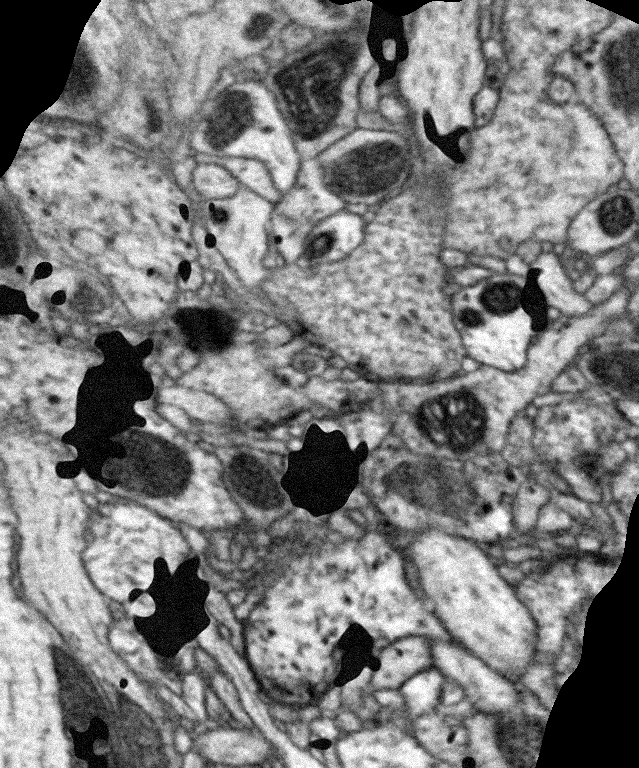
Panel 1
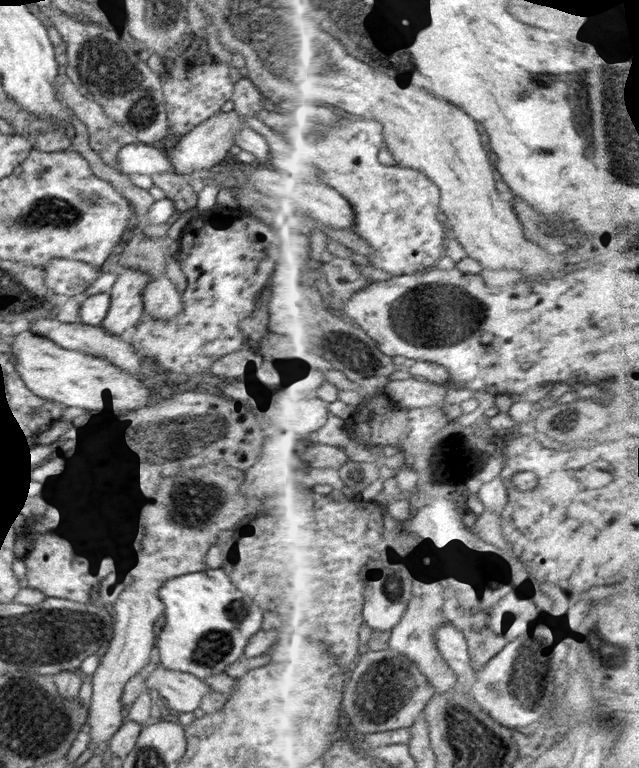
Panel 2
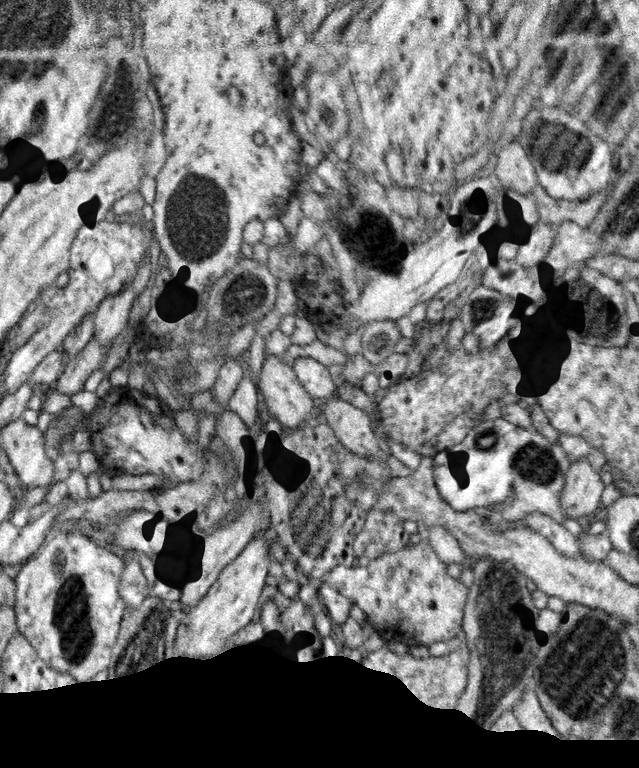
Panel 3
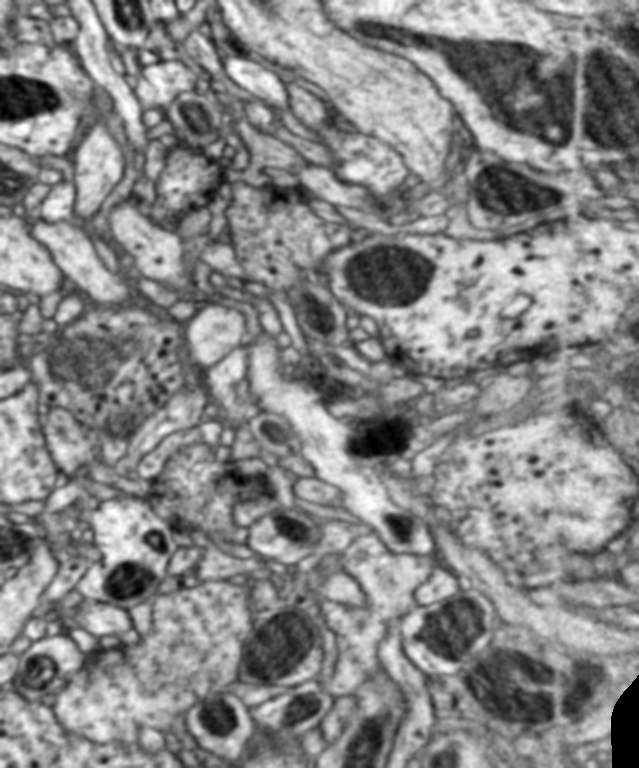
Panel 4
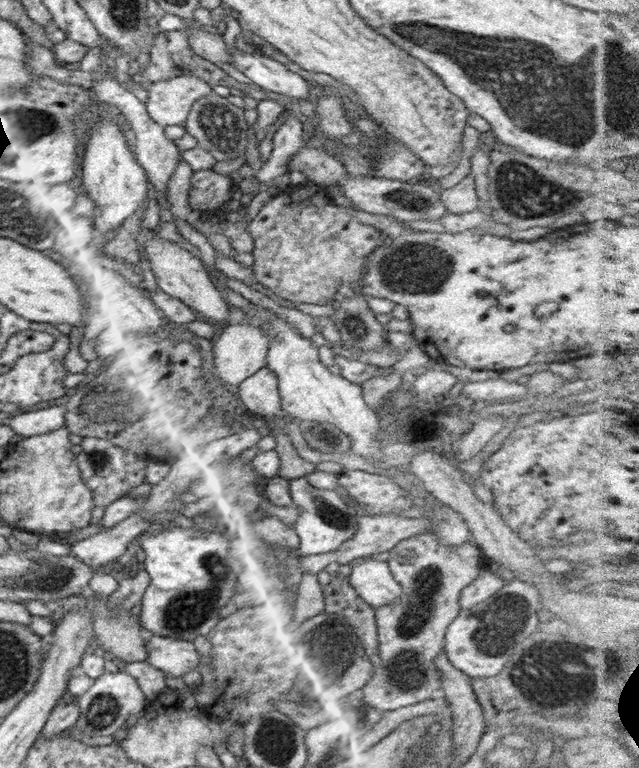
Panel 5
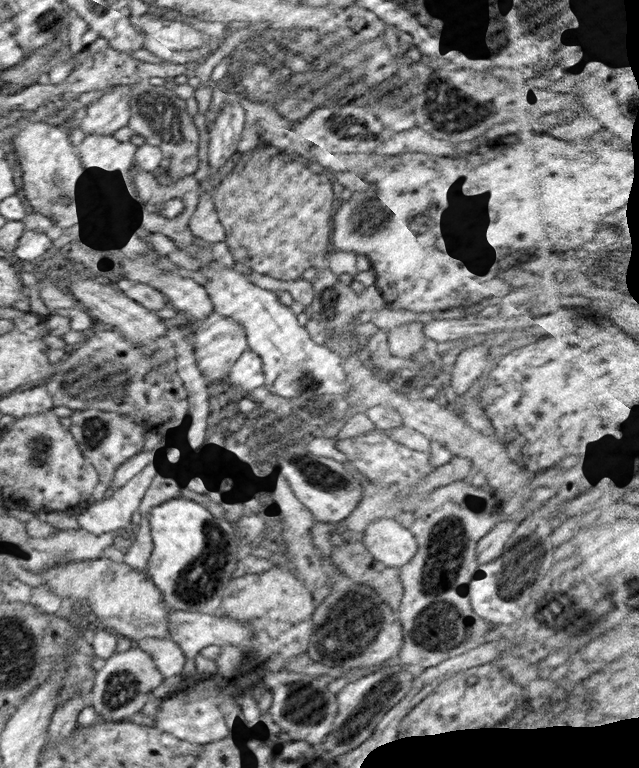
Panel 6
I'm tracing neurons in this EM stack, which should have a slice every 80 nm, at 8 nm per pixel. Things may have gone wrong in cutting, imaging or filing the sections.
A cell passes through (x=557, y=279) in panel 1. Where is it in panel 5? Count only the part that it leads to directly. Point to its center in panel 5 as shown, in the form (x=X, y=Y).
(x=176, y=658)

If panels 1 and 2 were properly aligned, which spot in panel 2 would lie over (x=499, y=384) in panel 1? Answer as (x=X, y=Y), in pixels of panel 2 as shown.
(x=169, y=559)

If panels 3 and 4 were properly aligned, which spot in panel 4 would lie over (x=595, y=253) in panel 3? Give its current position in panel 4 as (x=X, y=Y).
(x=346, y=655)

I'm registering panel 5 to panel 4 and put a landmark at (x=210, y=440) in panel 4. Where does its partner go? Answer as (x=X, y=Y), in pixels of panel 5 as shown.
(x=256, y=444)

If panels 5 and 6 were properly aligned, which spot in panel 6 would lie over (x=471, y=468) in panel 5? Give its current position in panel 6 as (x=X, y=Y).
(x=464, y=410)

